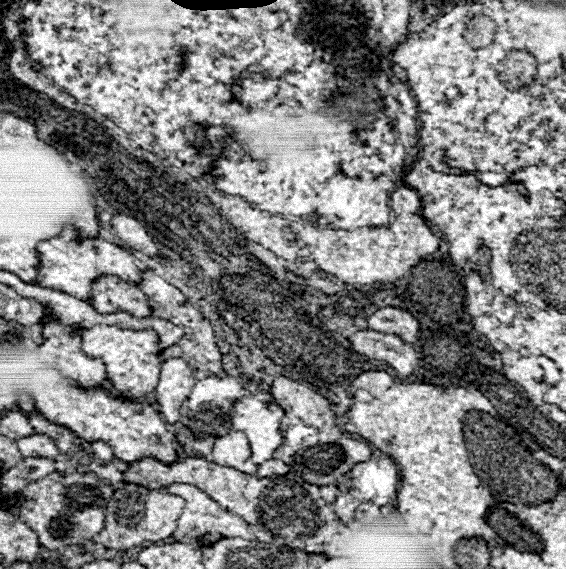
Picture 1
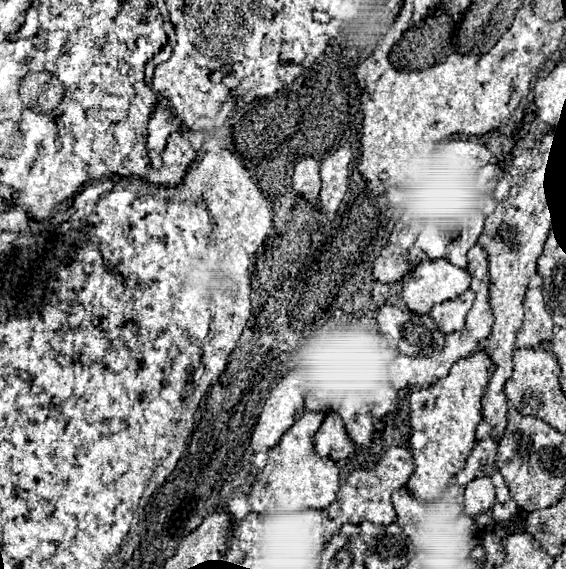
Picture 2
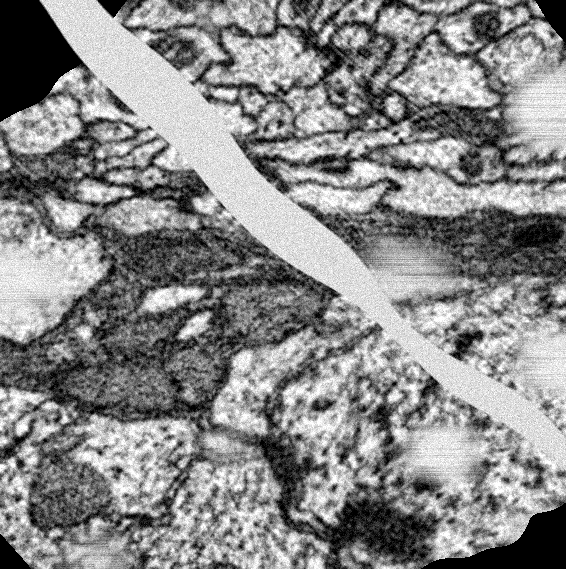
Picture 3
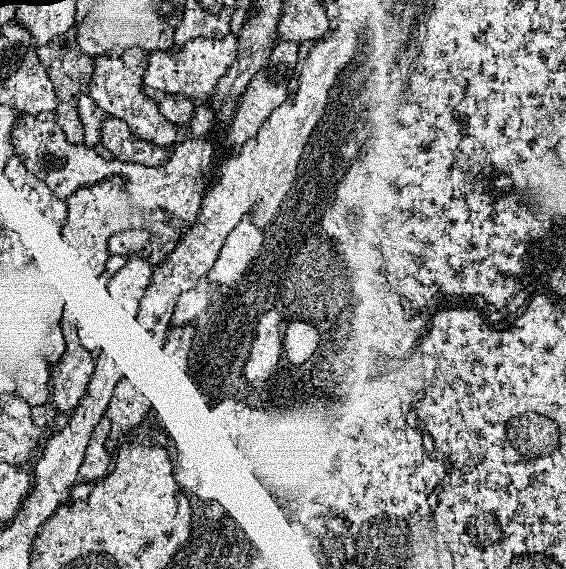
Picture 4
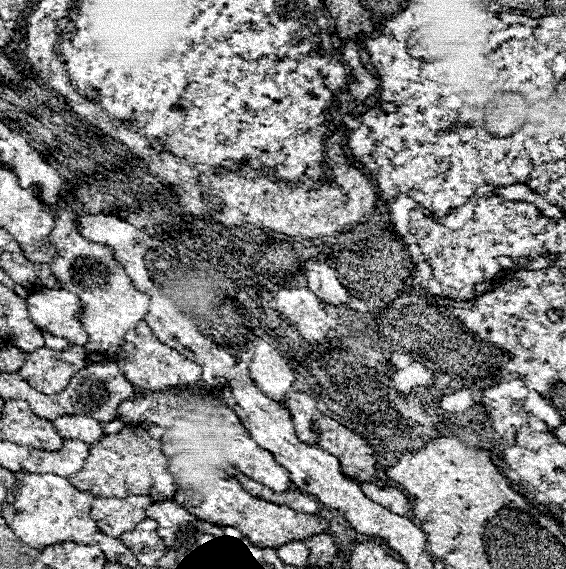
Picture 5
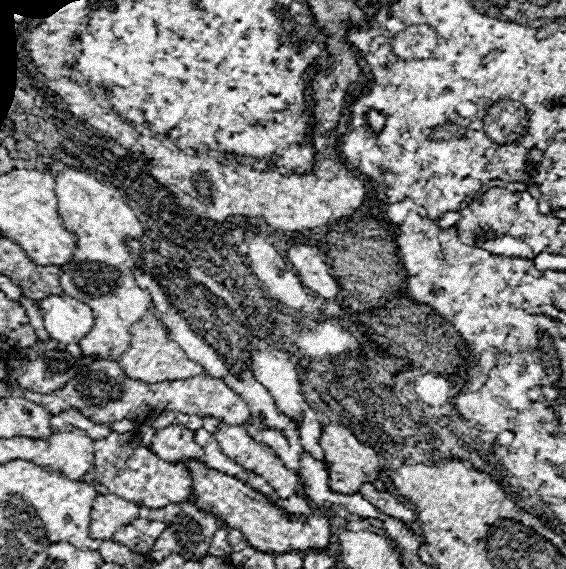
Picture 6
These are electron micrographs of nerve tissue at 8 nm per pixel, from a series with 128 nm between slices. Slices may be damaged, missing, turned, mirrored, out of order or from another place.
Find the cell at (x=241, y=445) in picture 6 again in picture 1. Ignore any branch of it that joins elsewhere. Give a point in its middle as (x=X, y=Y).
(x=258, y=417)

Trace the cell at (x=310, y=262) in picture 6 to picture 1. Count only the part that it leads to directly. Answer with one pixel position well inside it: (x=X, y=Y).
(x=407, y=327)

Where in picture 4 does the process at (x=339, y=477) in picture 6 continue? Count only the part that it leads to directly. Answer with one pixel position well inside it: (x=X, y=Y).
(x=132, y=397)

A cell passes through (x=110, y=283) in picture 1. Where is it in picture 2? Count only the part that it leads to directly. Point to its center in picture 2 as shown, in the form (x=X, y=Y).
(x=330, y=439)

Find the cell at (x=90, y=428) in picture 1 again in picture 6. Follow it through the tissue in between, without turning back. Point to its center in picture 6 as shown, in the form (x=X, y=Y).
(x=268, y=528)

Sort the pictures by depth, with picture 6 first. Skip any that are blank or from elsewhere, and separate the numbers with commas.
6, 5, 4, 3, 2, 1

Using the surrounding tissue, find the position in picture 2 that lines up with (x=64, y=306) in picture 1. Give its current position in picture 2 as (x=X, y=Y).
(x=340, y=497)

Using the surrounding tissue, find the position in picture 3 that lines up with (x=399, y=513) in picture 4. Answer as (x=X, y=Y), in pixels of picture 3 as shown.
(x=104, y=493)

